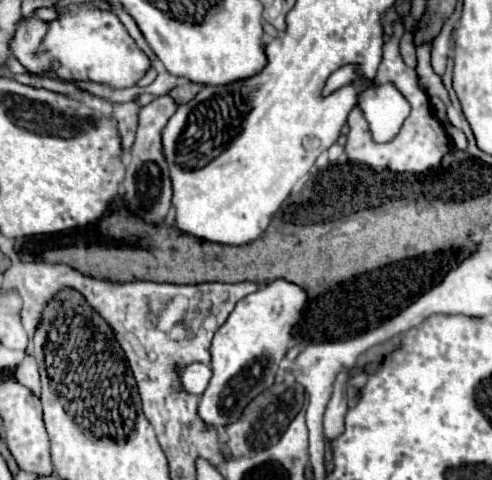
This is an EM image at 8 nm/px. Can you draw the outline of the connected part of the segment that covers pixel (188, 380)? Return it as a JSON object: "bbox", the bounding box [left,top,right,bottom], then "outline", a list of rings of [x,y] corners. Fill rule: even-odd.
{"bbox":[178,363,212,395],"outline":[[[190,363],[186,367],[178,367],[178,375],[180,375],[180,385],[186,393],[202,395],[210,383],[212,371],[204,363]]]}

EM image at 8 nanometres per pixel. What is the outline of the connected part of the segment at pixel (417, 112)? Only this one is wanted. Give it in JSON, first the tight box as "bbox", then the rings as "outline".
{"bbox":[344,23,450,173],"outline":[[[394,23],[394,37],[384,45],[384,59],[378,67],[378,75],[374,77],[374,81],[378,83],[394,83],[402,95],[410,101],[412,105],[412,113],[408,115],[408,119],[404,121],[398,137],[386,145],[378,145],[372,141],[370,131],[366,129],[366,121],[362,121],[362,111],[358,107],[352,109],[352,113],[348,115],[348,135],[346,135],[346,145],[344,145],[344,153],[348,155],[348,159],[352,161],[360,161],[366,163],[370,167],[376,169],[386,169],[392,173],[426,173],[430,169],[436,169],[442,163],[442,157],[450,151],[450,137],[444,129],[444,125],[440,123],[440,119],[432,113],[432,105],[430,105],[430,97],[428,93],[418,85],[418,75],[414,69],[406,67],[400,51],[398,51],[398,41],[402,37],[404,29],[402,23]]]}

